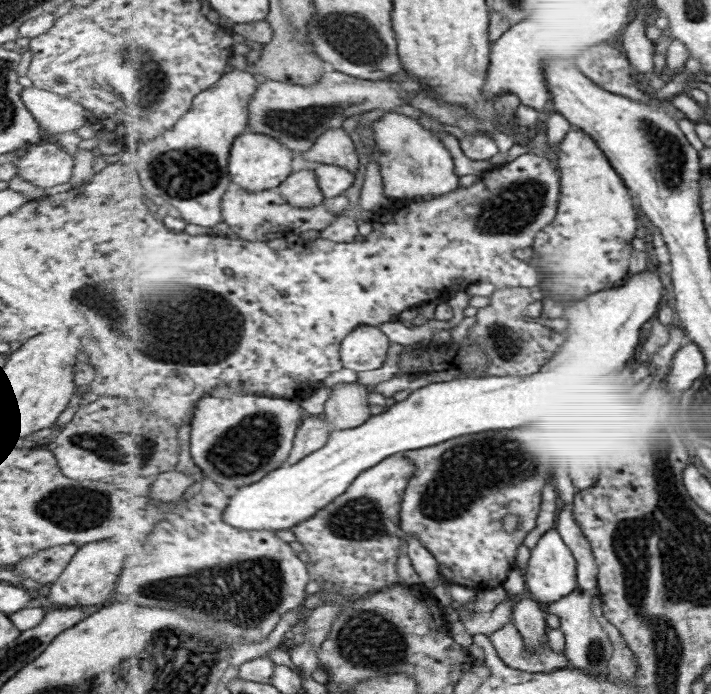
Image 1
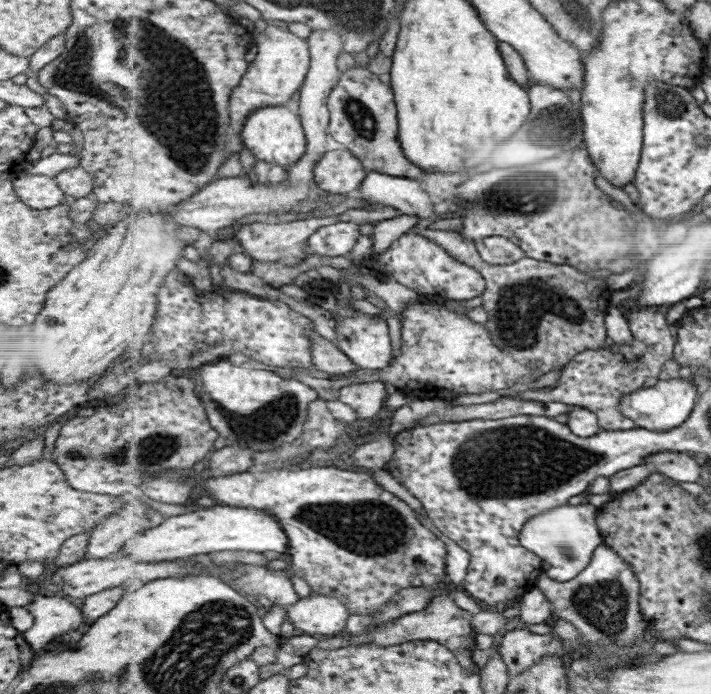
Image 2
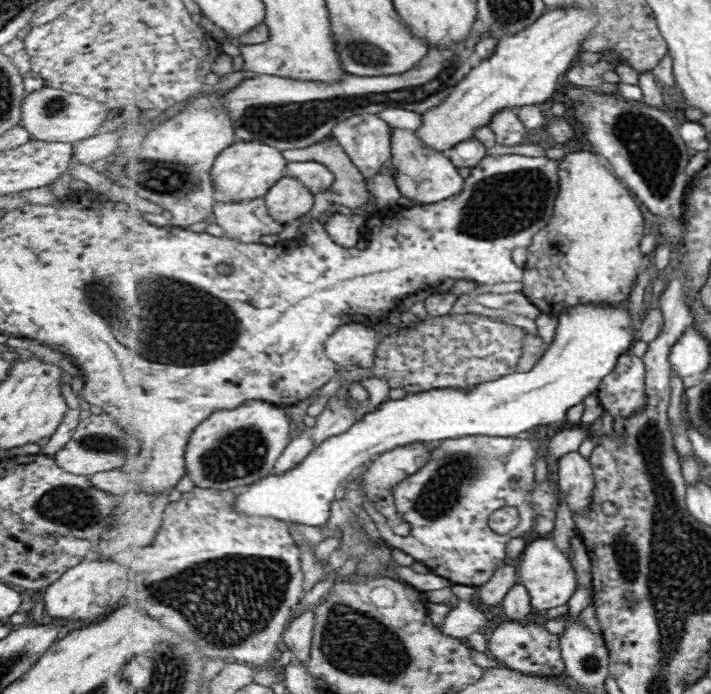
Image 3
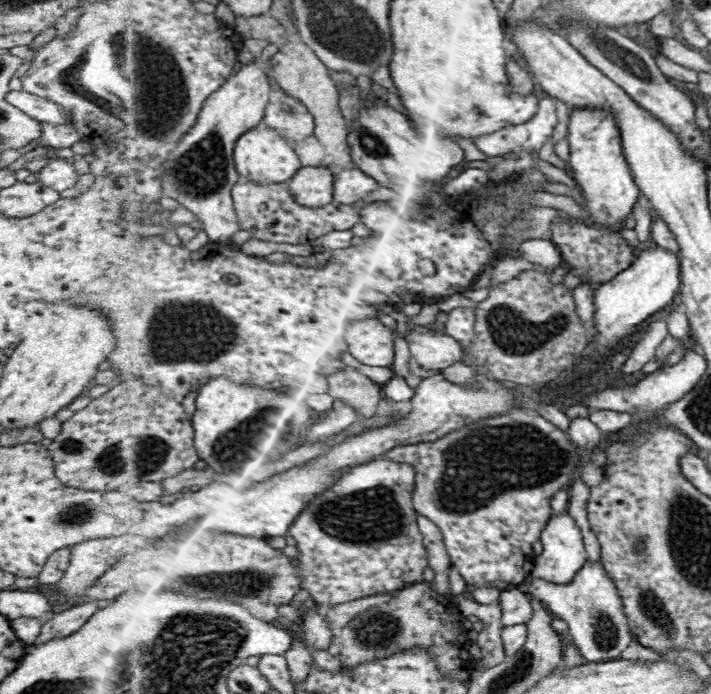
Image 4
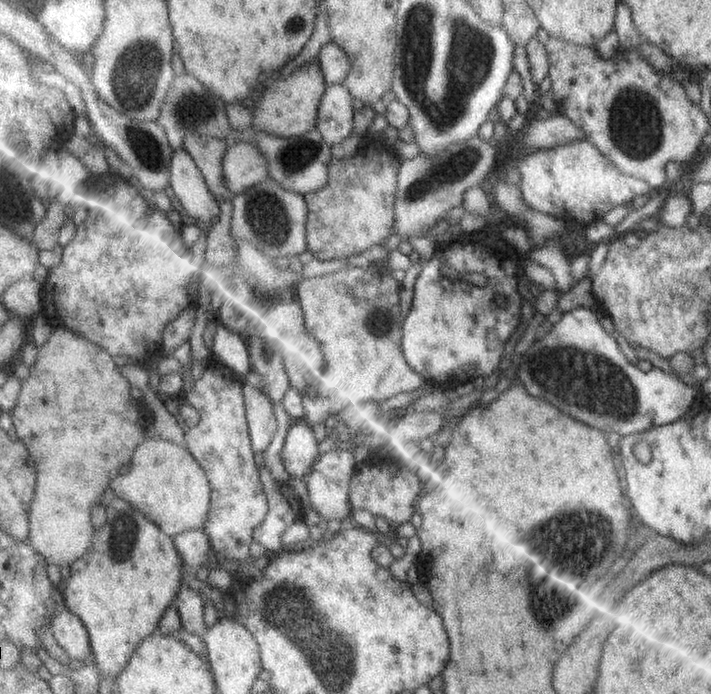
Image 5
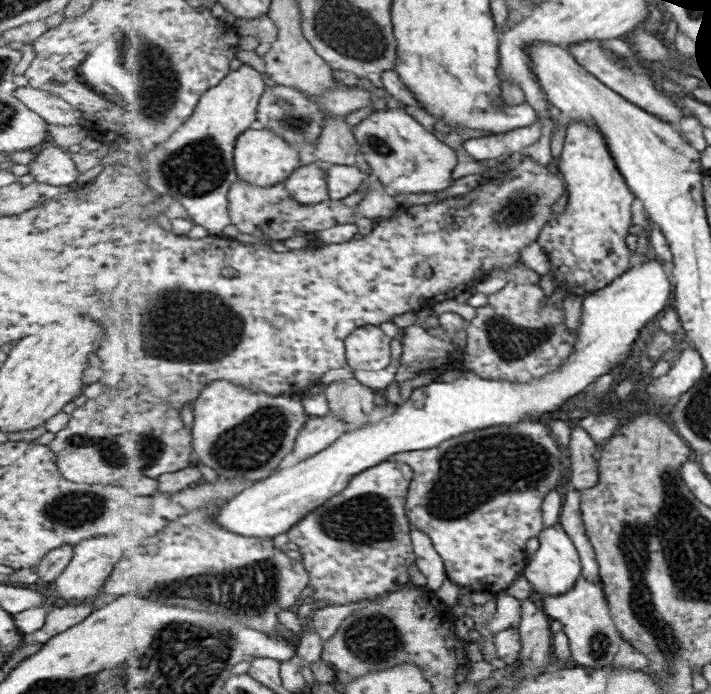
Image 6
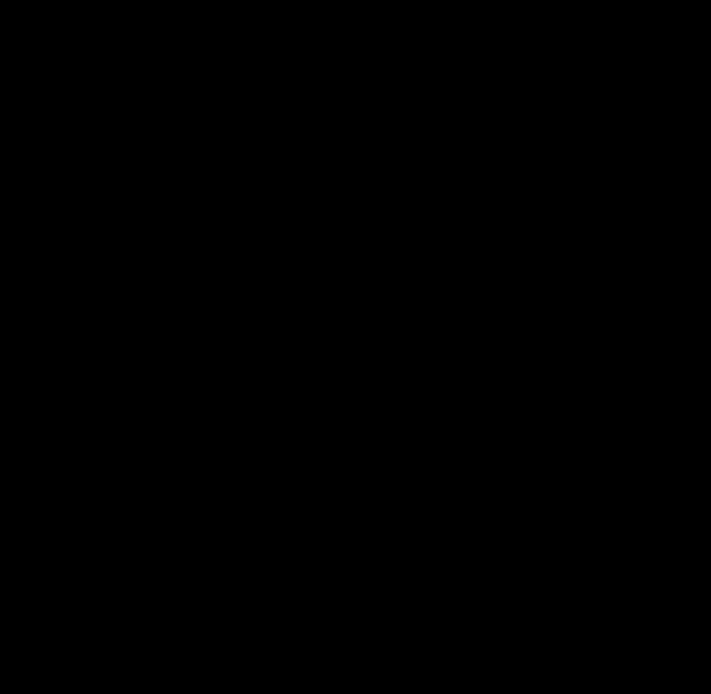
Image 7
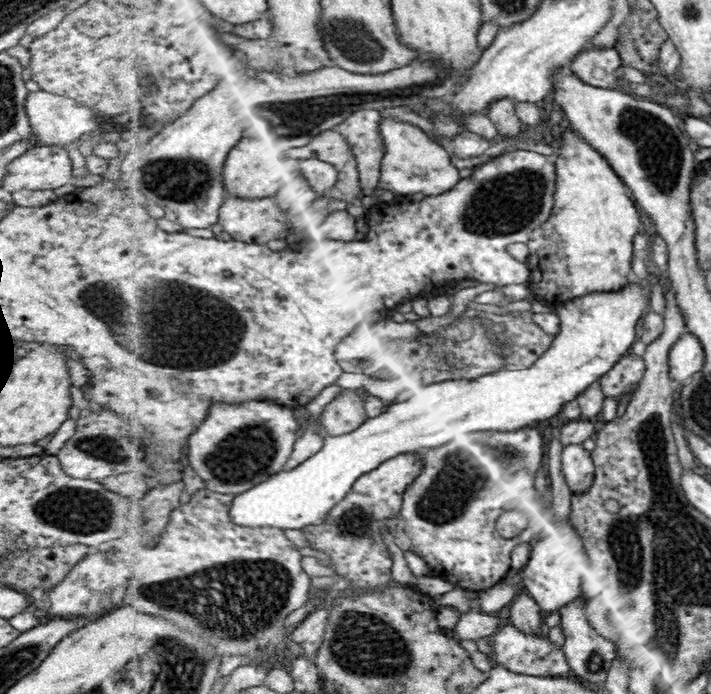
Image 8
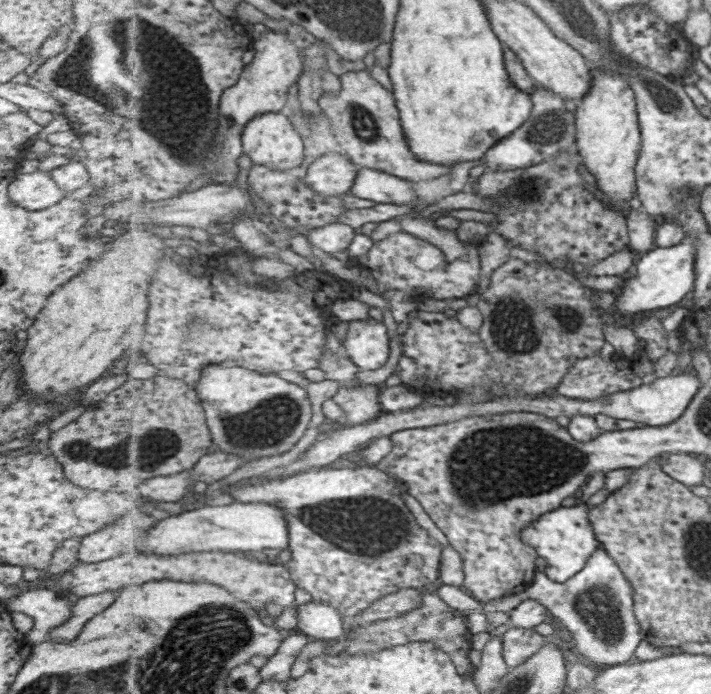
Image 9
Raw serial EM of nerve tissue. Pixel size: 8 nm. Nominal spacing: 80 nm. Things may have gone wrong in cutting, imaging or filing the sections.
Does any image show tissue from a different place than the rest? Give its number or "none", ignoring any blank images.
5

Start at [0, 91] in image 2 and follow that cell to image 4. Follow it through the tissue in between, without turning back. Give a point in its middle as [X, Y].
[39, 109]

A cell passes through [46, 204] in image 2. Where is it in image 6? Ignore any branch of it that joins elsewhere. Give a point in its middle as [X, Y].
[7, 201]

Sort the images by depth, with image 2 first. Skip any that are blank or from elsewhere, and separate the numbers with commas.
2, 9, 4, 6, 1, 8, 3

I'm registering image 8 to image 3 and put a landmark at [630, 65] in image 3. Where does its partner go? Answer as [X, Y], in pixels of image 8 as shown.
[628, 62]

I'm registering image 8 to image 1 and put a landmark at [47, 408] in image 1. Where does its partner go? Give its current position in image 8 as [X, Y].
[49, 411]

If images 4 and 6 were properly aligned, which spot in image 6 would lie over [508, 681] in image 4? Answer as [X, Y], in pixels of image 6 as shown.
[505, 686]

